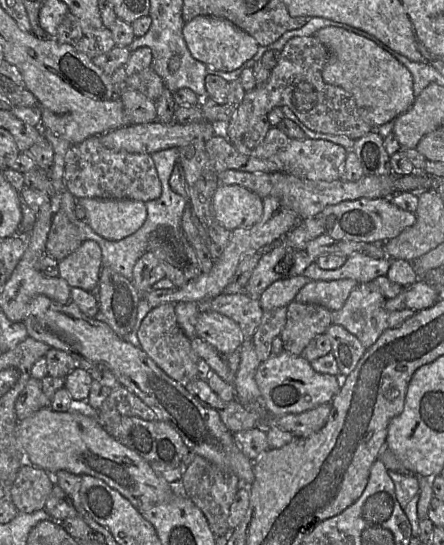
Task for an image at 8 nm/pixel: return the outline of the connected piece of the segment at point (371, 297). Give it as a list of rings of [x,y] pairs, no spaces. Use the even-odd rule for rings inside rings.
[[[375,280],[360,283],[351,291],[344,306],[340,310],[331,312],[332,324],[340,325],[345,328],[368,349],[378,340],[384,331],[400,326],[417,312],[410,309],[387,311],[384,307],[385,301],[386,298],[375,284]]]

